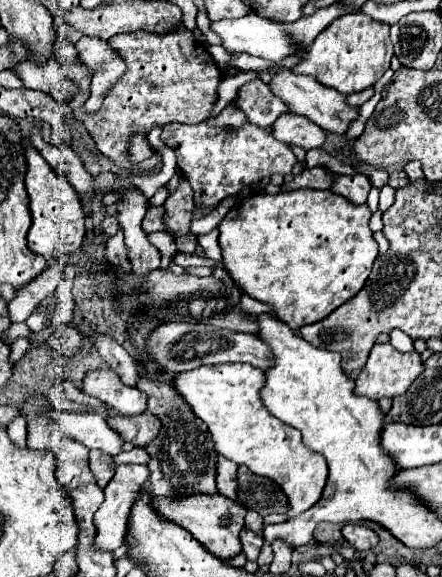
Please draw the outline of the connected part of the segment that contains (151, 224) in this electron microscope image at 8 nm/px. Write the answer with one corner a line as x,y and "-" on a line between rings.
150,206
148,212
146,212
146,216
144,216
144,220
142,220
142,230
144,230
146,234
166,230
166,228
164,228
164,214
166,214
164,206
160,206
160,208

